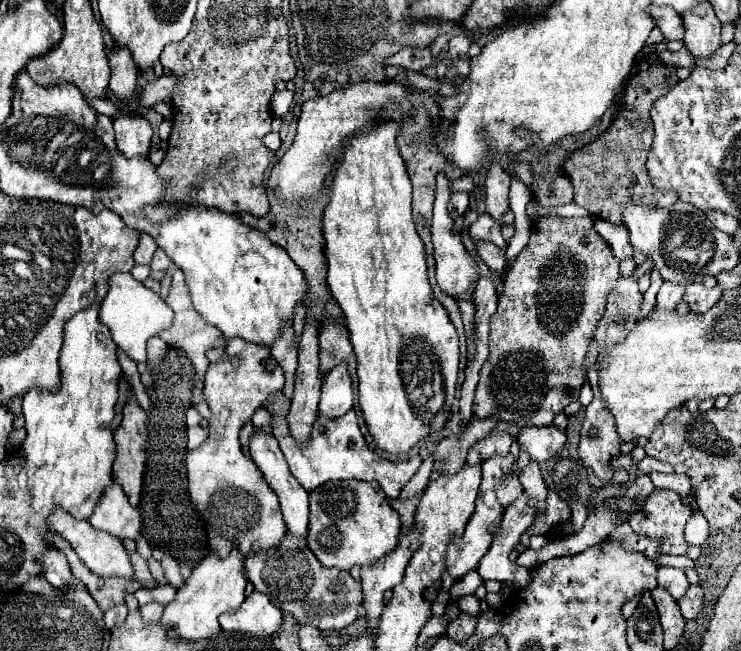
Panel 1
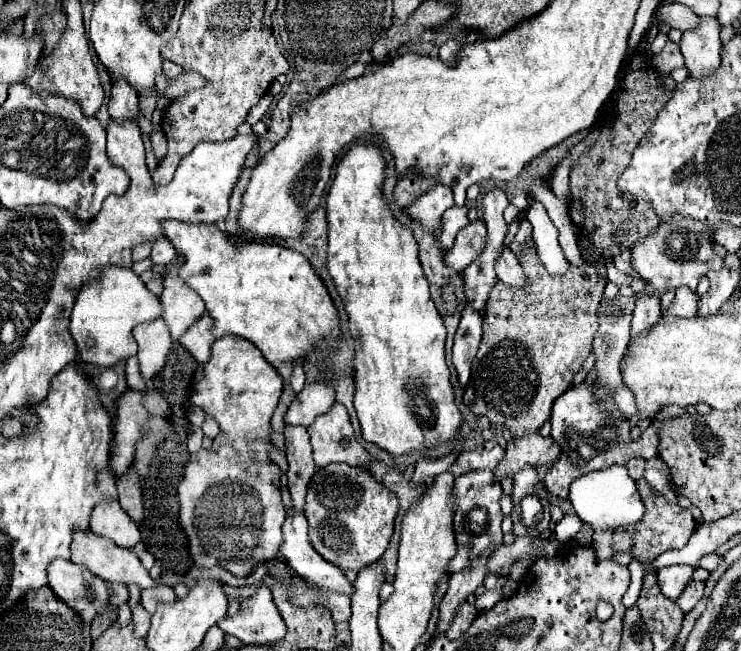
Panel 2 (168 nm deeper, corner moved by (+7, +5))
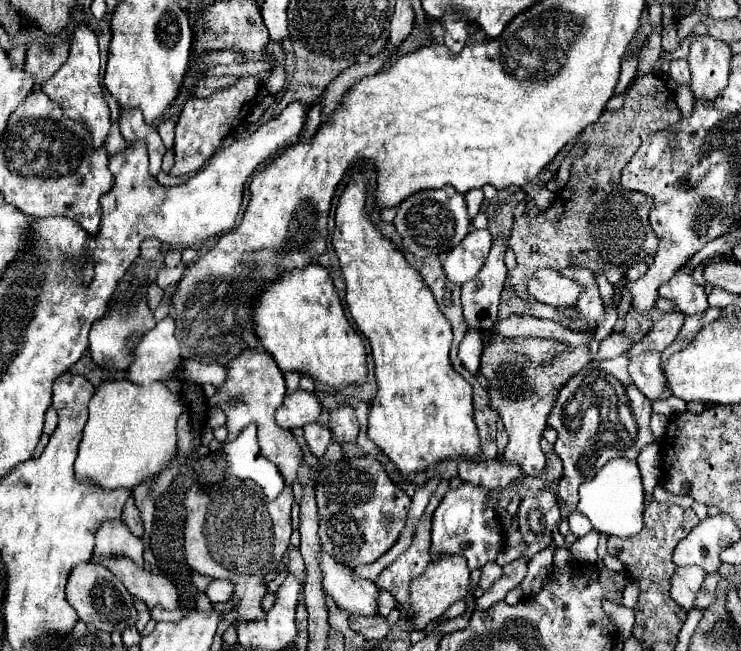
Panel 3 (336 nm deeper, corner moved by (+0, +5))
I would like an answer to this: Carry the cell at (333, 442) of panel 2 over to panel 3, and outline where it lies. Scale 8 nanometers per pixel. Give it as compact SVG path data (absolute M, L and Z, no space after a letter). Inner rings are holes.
M340 405L338 409L334 409L330 413L328 427L330 427L336 441L354 441L356 435L358 435L356 415L346 405Z

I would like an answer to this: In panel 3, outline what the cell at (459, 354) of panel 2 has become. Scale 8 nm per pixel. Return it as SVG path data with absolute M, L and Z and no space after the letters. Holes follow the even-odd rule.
M468 329L464 341L460 343L458 355L460 355L462 365L464 365L470 373L478 373L480 355L482 355L482 335L480 335L480 331Z

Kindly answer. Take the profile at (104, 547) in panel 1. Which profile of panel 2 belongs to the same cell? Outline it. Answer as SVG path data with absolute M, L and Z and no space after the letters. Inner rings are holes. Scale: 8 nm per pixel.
M75 531L73 543L71 543L71 561L77 565L87 567L93 575L111 581L111 583L125 583L125 585L139 585L141 589L147 587L155 587L155 581L149 577L147 569L141 565L141 561L129 551L129 549L121 549L119 545L113 545L113 541L95 535L93 531Z

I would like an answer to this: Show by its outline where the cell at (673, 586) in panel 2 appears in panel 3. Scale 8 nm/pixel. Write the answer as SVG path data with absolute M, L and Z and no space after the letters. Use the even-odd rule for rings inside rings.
M692 565L692 567L678 567L674 577L672 577L672 587L670 587L670 595L672 599L686 611L690 611L694 607L696 601L696 593L702 587L706 573L704 569Z

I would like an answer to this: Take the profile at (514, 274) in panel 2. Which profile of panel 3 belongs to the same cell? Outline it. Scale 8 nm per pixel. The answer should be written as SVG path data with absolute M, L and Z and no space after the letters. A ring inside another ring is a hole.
M538 269L532 281L528 281L528 295L552 307L576 305L582 291L584 287L578 281L566 279L552 269Z

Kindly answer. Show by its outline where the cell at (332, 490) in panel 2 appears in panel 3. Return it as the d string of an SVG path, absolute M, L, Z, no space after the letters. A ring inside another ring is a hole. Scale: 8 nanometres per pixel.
M344 457L324 465L316 479L316 503L322 549L350 569L374 563L384 555L404 529L406 513L410 509L406 491L390 481L384 467L374 457Z

